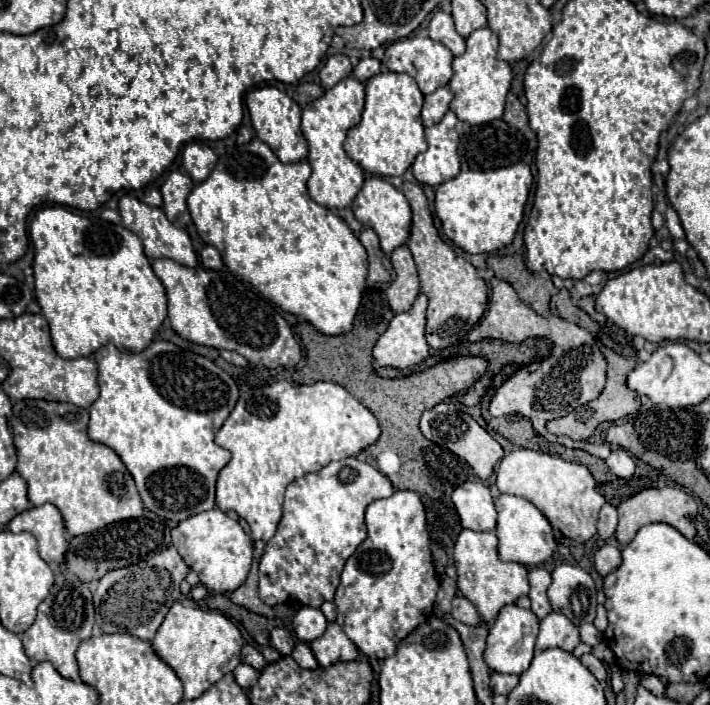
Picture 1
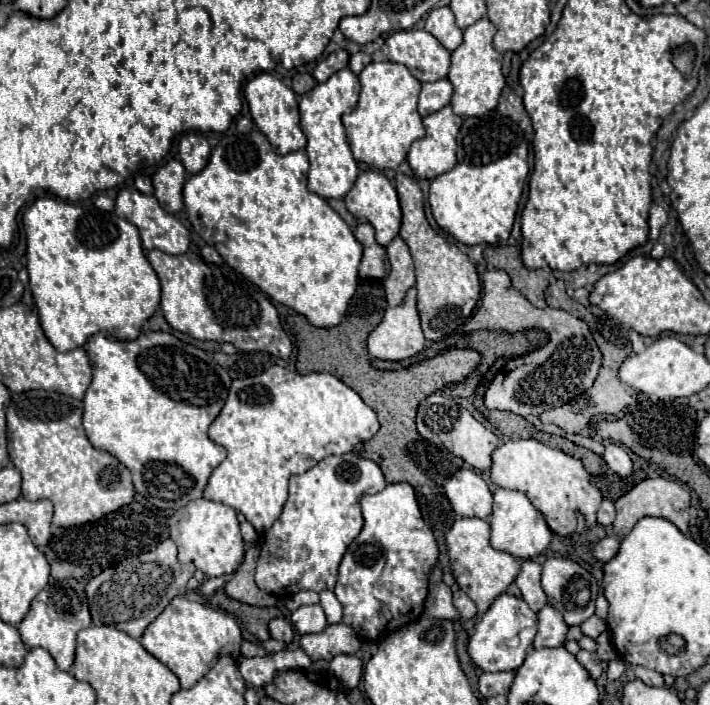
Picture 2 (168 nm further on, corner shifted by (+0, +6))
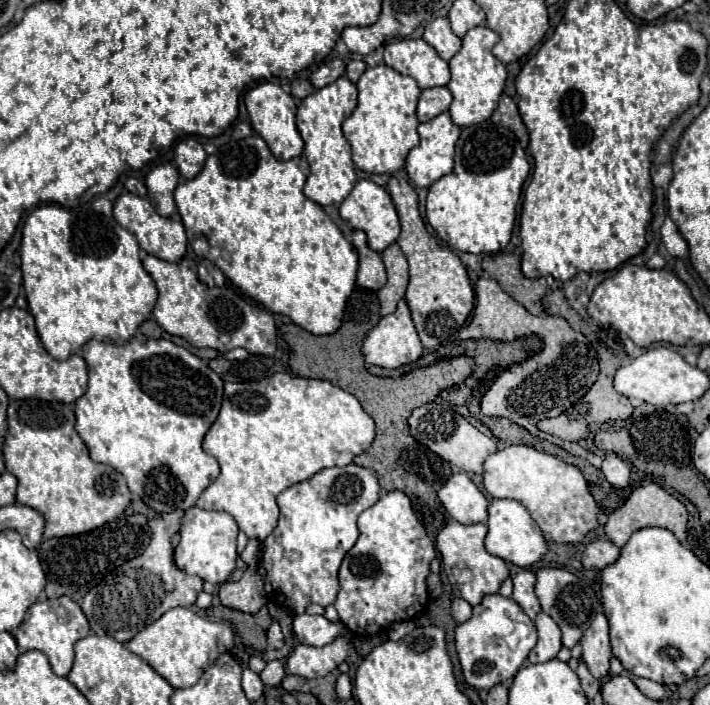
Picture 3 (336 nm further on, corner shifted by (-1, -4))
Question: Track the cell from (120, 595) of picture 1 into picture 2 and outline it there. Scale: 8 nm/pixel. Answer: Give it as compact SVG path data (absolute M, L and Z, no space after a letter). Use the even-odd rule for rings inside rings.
M172 539L162 541L154 551L124 559L116 567L104 569L86 585L92 623L112 625L130 637L140 639L144 629L164 611L164 607L176 595L186 593L186 583L194 571L196 567L192 563L180 563L176 559L176 543Z

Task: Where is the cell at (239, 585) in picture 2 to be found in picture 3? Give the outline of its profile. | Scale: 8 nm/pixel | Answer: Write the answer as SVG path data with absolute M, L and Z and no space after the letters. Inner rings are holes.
M247 569L239 581L227 581L221 585L219 599L225 607L243 613L257 613L267 601L261 575L255 569Z

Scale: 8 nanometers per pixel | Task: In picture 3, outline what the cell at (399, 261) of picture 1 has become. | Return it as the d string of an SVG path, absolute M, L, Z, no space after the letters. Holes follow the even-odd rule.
M397 243L389 245L381 253L381 257L383 257L383 263L387 267L389 279L387 279L385 287L377 291L377 297L381 303L381 315L389 315L397 309L399 299L405 297L405 289L409 283L409 269L407 269L407 259L401 253Z

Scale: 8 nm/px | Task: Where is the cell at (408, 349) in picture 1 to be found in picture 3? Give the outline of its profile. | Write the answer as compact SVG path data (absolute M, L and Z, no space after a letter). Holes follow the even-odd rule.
M403 299L399 301L397 311L387 315L387 317L381 317L379 325L373 327L369 331L369 335L365 337L365 341L363 341L365 361L369 365L379 365L379 367L387 367L387 369L397 369L401 365L413 363L413 361L417 361L421 357L421 353L423 353L423 345L421 345L419 335L415 331L411 311L409 311L409 307L407 307L407 303Z

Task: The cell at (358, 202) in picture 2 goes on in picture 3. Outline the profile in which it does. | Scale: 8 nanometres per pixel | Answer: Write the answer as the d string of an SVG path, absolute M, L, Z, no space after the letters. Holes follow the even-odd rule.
M359 179L353 187L353 191L349 193L349 197L341 203L339 207L339 215L353 227L353 229L363 229L367 233L367 243L373 251L381 253L385 251L391 243L397 241L399 237L399 219L397 219L397 211L393 205L391 195L377 183L367 181L367 179Z

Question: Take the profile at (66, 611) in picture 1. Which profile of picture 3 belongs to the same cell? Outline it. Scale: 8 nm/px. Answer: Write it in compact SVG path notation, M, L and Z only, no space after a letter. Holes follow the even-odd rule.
M63 595L57 599L45 599L45 601L33 603L33 607L29 607L27 619L19 625L15 633L15 641L23 651L35 649L45 653L49 657L53 673L59 677L67 677L73 667L73 645L75 641L87 637L89 633L91 633L89 621L81 611L81 607L71 597Z

